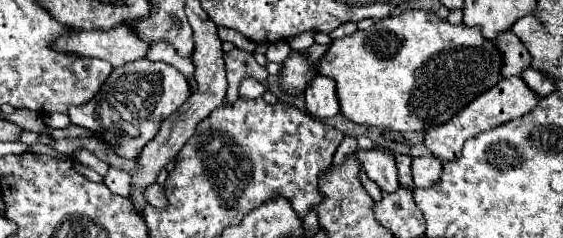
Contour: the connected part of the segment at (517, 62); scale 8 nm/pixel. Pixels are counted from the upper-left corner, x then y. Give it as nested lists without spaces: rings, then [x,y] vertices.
[[[512,30],[502,32],[502,36],[496,36],[496,46],[504,54],[502,76],[520,76],[520,72],[530,66],[530,54],[526,52],[524,44],[518,42]]]

